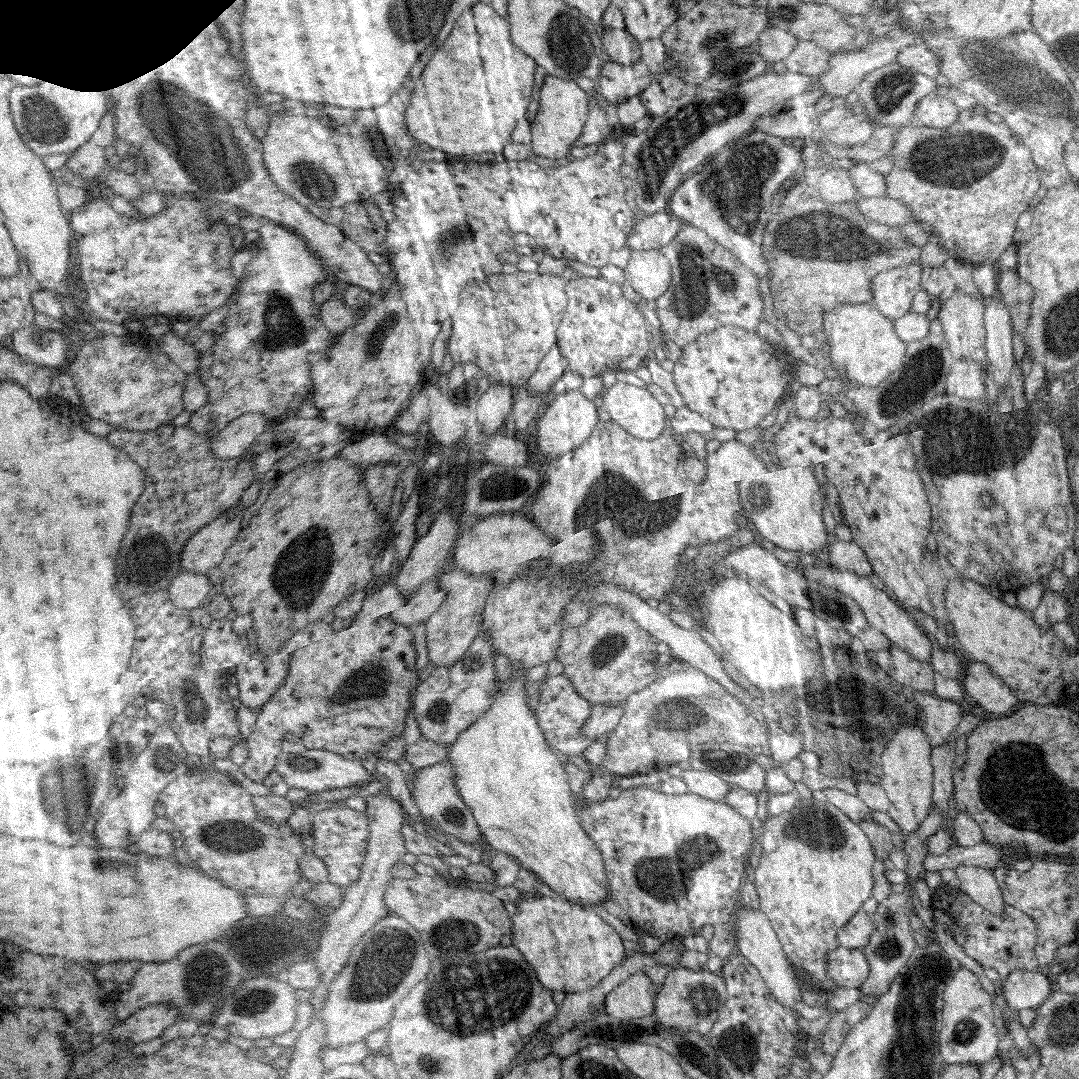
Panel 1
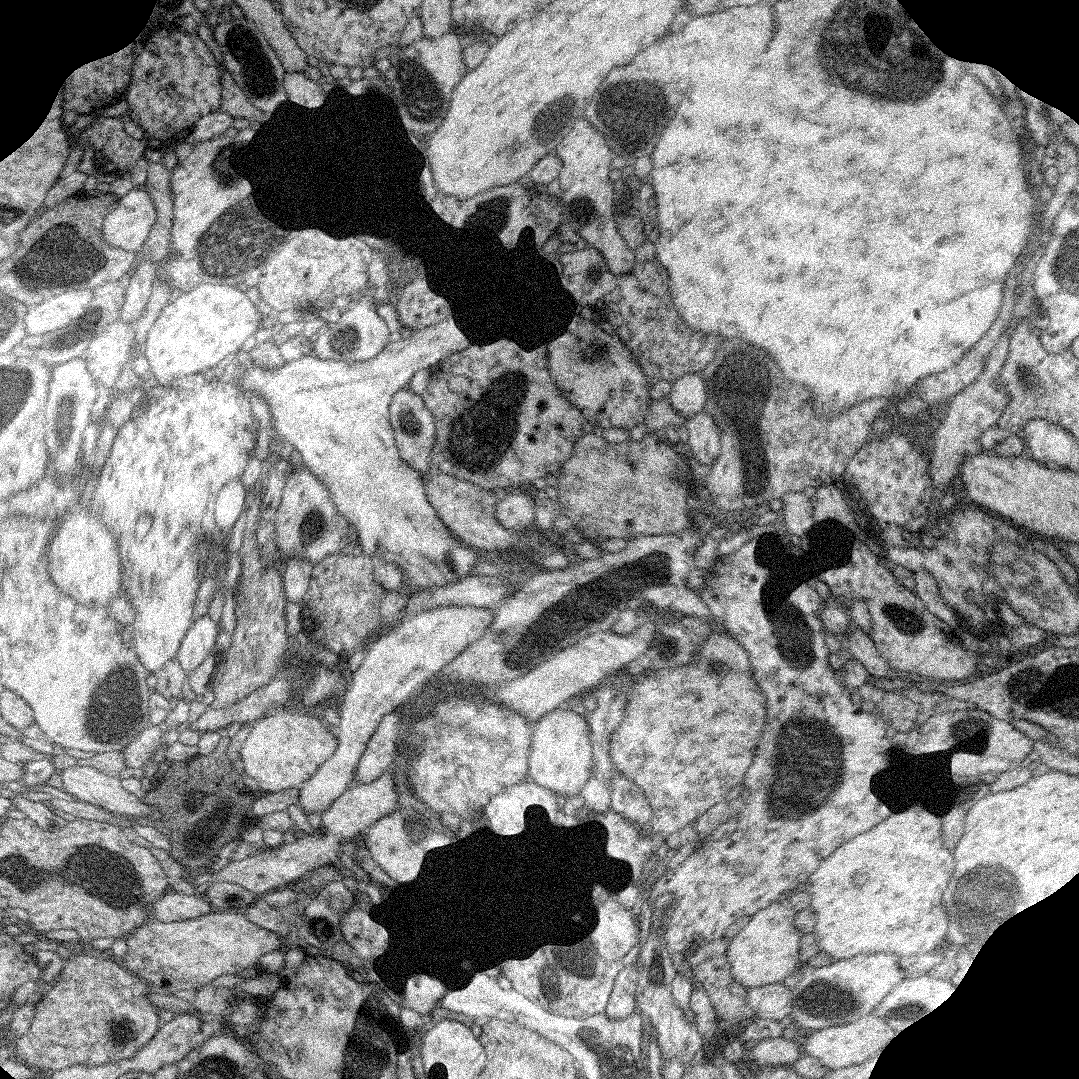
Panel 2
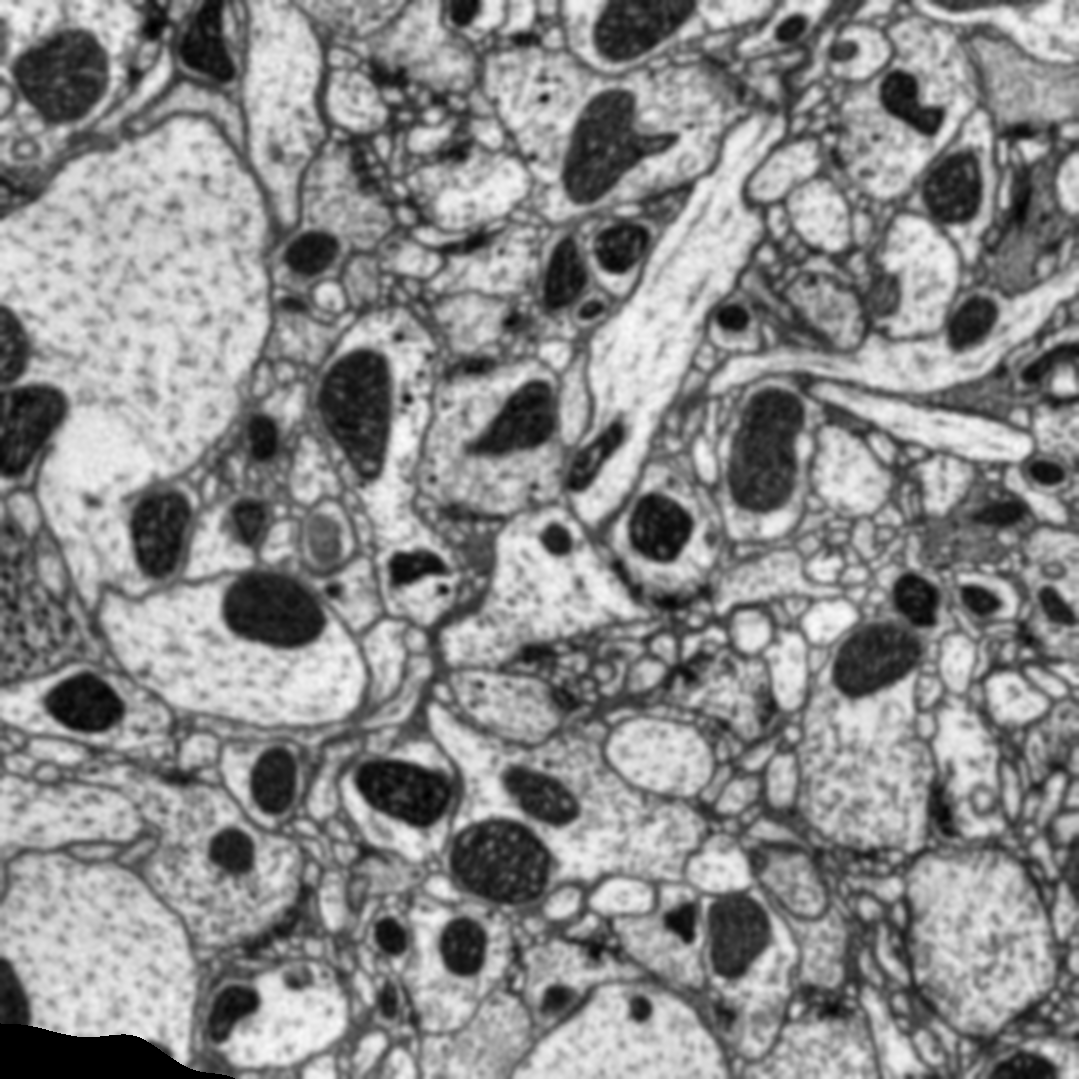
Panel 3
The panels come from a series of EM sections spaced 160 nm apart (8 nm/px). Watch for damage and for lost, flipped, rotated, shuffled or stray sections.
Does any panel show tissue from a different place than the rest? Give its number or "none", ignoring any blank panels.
none

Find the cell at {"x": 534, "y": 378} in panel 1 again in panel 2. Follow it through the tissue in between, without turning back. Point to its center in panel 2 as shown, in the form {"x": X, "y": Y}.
{"x": 626, "y": 797}

